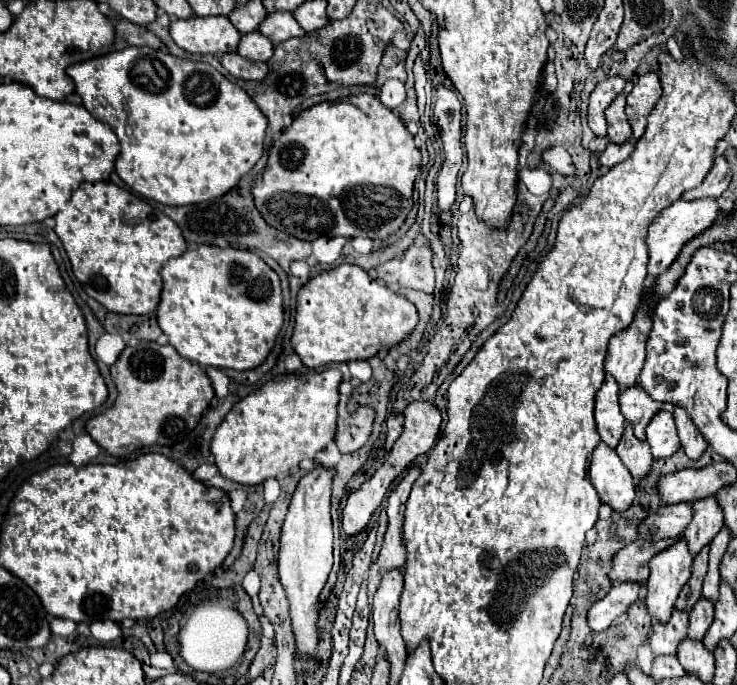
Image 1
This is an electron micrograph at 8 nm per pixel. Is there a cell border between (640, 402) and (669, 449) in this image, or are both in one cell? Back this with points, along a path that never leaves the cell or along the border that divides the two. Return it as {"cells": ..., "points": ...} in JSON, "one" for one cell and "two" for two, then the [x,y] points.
{"cells":"two","points":[[646,441],[646,429],[649,425],[649,422],[651,421],[651,418],[653,418],[653,416],[655,416],[657,412],[660,412],[664,407]]}

